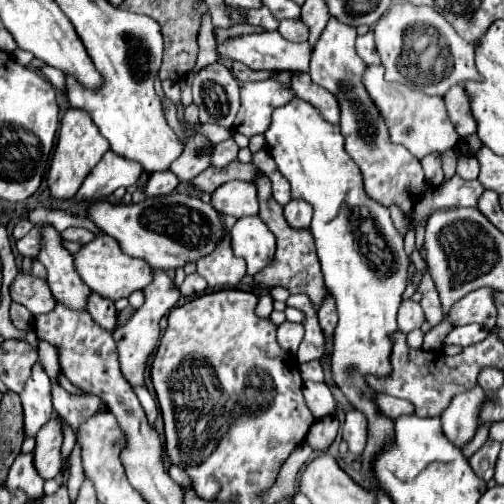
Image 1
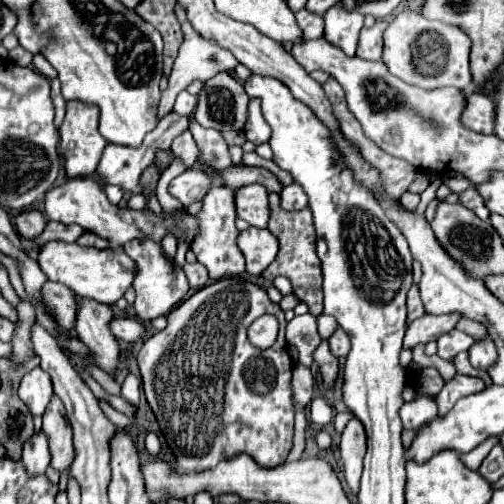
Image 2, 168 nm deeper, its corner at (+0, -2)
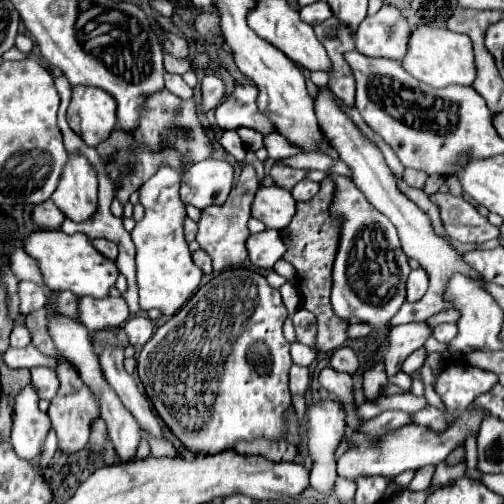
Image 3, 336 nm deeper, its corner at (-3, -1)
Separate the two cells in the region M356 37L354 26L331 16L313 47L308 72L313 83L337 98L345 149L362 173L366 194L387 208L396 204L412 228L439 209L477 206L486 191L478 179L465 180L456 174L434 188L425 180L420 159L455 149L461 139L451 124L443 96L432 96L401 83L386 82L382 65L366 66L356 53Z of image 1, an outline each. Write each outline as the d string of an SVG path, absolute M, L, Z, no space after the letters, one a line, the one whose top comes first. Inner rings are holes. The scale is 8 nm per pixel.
M331 16L327 26L313 47L309 75L316 85L332 92L340 107L340 131L345 149L362 173L366 194L387 208L396 204L409 219L409 227L416 228L434 211L451 207L475 207L486 191L478 179L465 180L457 174L438 187L431 188L425 180L420 160L402 144L389 140L388 127L365 90L362 77L366 63L356 53L357 30Z
M380 64L366 66L362 82L387 124L391 143L402 144L417 160L429 154L444 154L458 145L461 138L451 124L443 96L432 96L410 89L401 83L386 82L384 67Z

